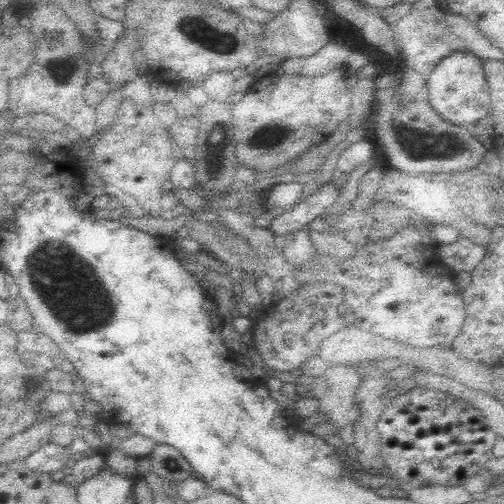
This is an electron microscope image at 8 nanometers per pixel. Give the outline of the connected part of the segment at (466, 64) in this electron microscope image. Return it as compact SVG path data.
M452 53L443 58L429 74L427 82L419 86L432 108L446 121L458 127L473 129L491 110L488 81L480 58L476 54Z

